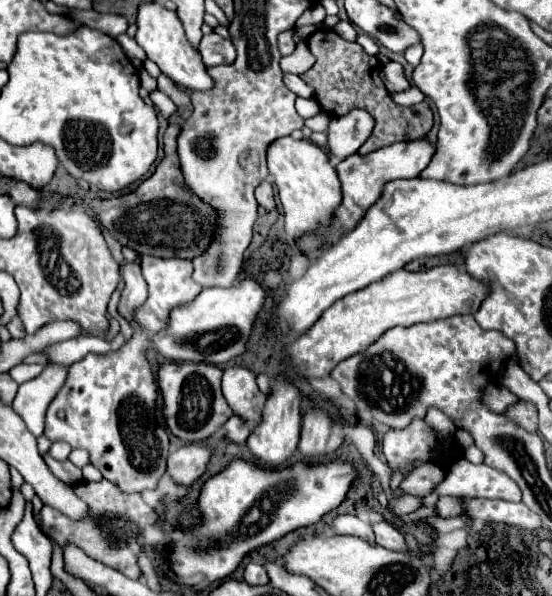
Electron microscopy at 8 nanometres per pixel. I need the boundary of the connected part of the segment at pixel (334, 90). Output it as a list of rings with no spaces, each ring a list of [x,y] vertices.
[[[330,28],[316,30],[312,36],[308,36],[306,42],[310,52],[316,56],[316,64],[308,72],[304,72],[300,78],[314,88],[314,98],[320,104],[320,108],[330,116],[342,116],[352,108],[364,108],[376,120],[372,136],[368,138],[368,142],[364,142],[358,154],[370,154],[378,148],[384,148],[388,144],[402,142],[402,140],[426,138],[426,134],[432,128],[432,110],[428,102],[424,100],[416,104],[416,108],[396,104],[380,80],[382,62],[378,58],[368,56],[356,42],[344,40]]]

